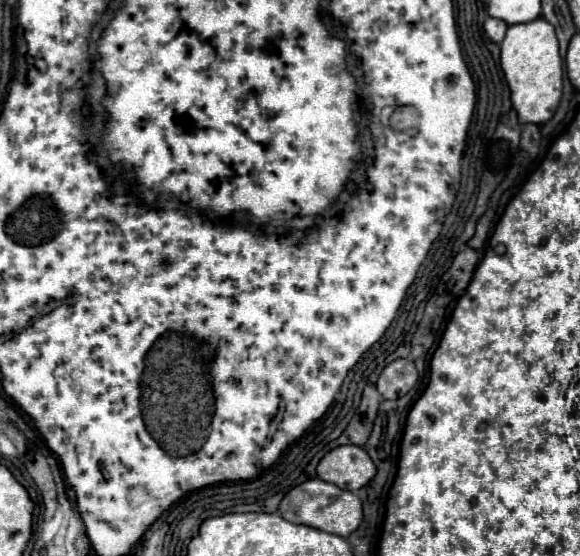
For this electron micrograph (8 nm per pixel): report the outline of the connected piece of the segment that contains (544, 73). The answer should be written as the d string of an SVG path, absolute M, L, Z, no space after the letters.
M542 17L524 25L510 25L500 51L500 67L510 87L510 99L514 95L512 107L518 113L518 121L542 125L552 119L562 97L562 59L554 27Z

